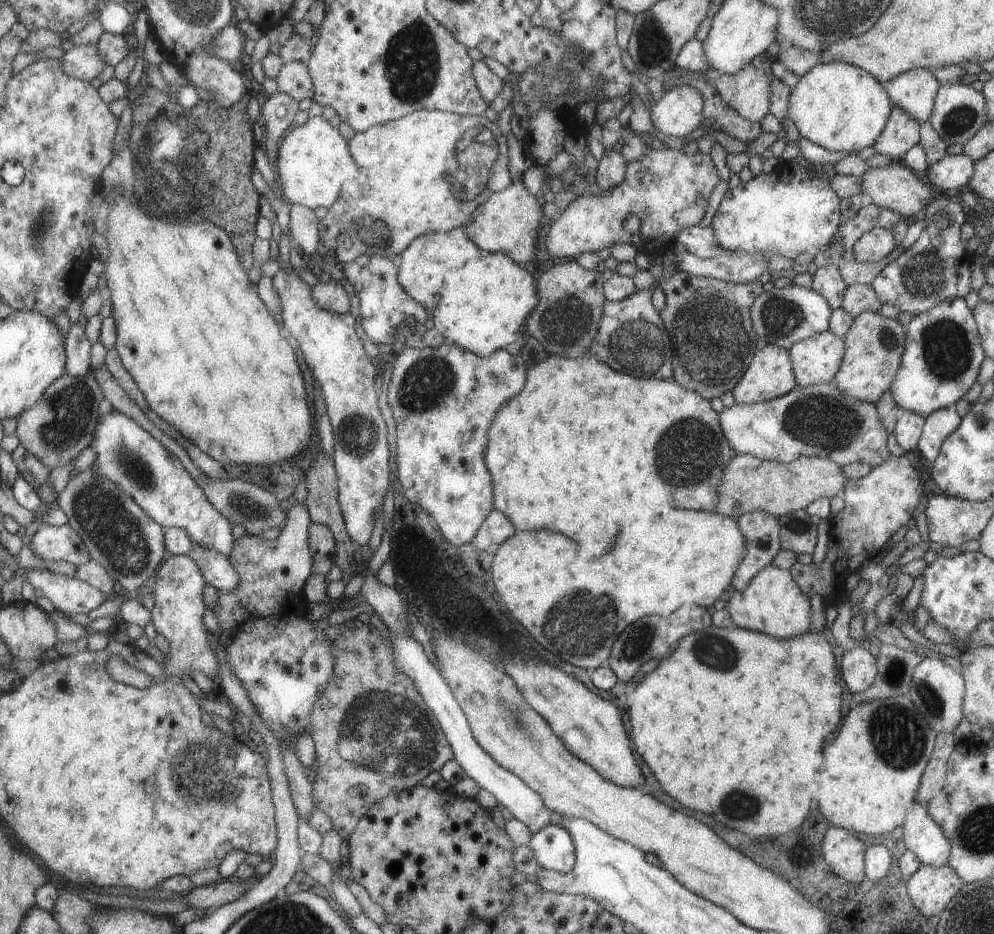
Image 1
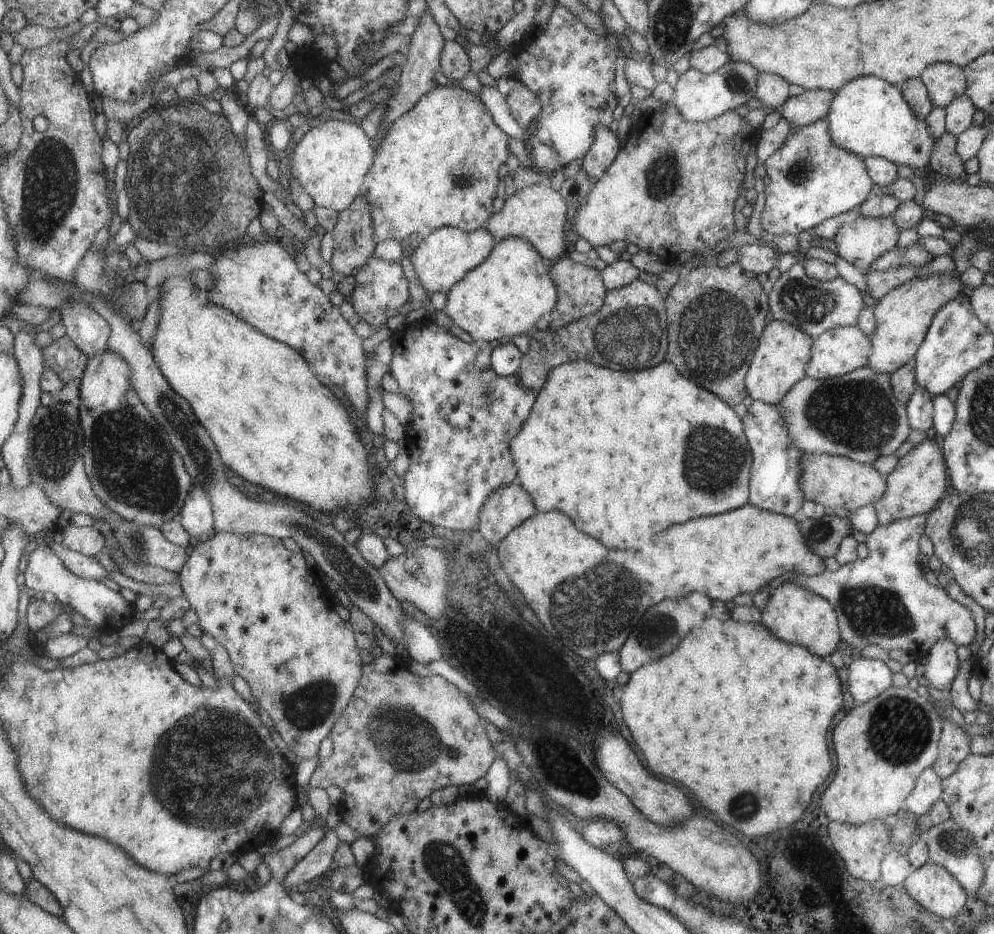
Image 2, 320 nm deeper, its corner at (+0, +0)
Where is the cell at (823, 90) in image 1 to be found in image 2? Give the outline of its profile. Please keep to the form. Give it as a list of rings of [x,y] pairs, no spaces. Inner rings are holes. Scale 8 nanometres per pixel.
[[[875,76],[857,77],[834,91],[833,98],[829,103],[829,110],[823,119],[828,122],[829,134],[834,145],[847,150],[847,152],[855,153],[863,159],[881,157],[896,166],[909,166],[911,169],[919,168],[921,170],[923,166],[927,166],[933,143],[937,140],[932,137],[928,126],[913,114],[900,87],[890,85],[887,81],[875,78]]]

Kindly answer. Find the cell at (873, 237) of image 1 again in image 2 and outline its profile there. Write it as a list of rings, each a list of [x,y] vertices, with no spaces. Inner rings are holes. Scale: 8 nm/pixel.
[[[859,215],[851,222],[841,222],[832,238],[837,245],[838,257],[865,272],[873,260],[896,246],[899,234],[893,216]]]

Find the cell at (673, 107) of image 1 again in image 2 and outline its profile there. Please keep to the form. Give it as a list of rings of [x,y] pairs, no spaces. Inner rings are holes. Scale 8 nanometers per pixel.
[[[743,61],[727,62],[715,72],[702,73],[689,67],[678,76],[671,100],[686,121],[708,121],[727,111],[733,111],[754,96],[758,71]]]

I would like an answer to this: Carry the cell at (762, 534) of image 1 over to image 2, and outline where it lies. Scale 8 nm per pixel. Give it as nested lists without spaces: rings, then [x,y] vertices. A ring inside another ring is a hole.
[[[753,399],[740,420],[752,451],[748,503],[769,512],[798,517],[800,506],[805,501],[801,490],[801,458],[805,452],[789,436],[786,420],[780,415],[780,408],[777,404]]]

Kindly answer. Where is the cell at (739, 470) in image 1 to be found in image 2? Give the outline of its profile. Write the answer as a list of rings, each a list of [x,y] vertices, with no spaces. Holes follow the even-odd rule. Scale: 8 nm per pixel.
[[[805,453],[801,458],[801,490],[805,501],[815,501],[825,508],[845,508],[849,512],[873,504],[886,492],[887,478],[870,464],[835,455]]]

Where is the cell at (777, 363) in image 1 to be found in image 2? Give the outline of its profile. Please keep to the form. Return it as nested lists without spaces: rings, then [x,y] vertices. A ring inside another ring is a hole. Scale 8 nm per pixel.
[[[770,320],[764,328],[748,372],[744,376],[748,395],[755,400],[777,404],[789,390],[805,377],[805,367],[812,352],[812,338],[800,328],[787,321]]]

